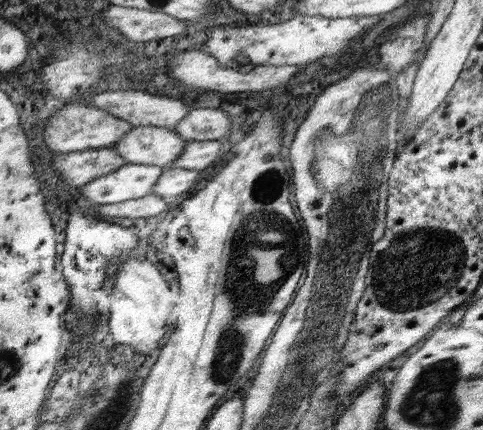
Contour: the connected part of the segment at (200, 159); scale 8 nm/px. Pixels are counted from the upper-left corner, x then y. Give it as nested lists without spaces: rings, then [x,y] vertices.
[[[186,141],[183,151],[172,164],[172,168],[202,171],[212,162],[218,160],[220,150],[224,152],[228,147],[226,141]]]

